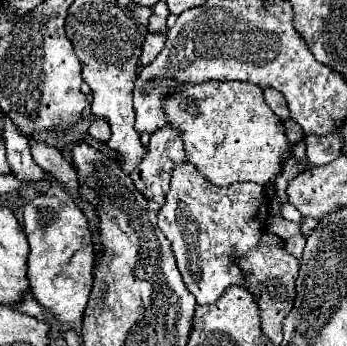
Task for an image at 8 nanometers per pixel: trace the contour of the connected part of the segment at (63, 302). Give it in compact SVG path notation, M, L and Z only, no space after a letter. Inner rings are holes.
M46 174L50 190L24 206L24 234L30 244L28 282L34 298L50 310L60 324L82 322L90 302L94 282L94 242L84 212L74 204L72 196Z

